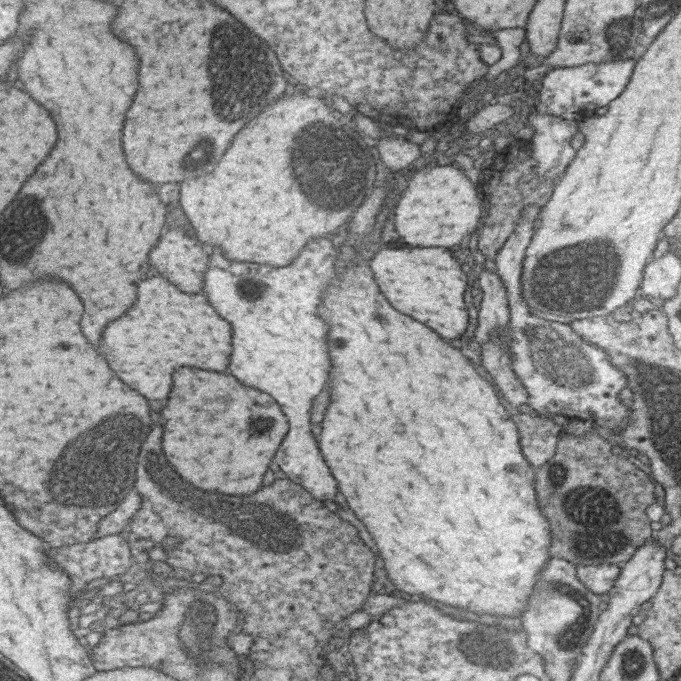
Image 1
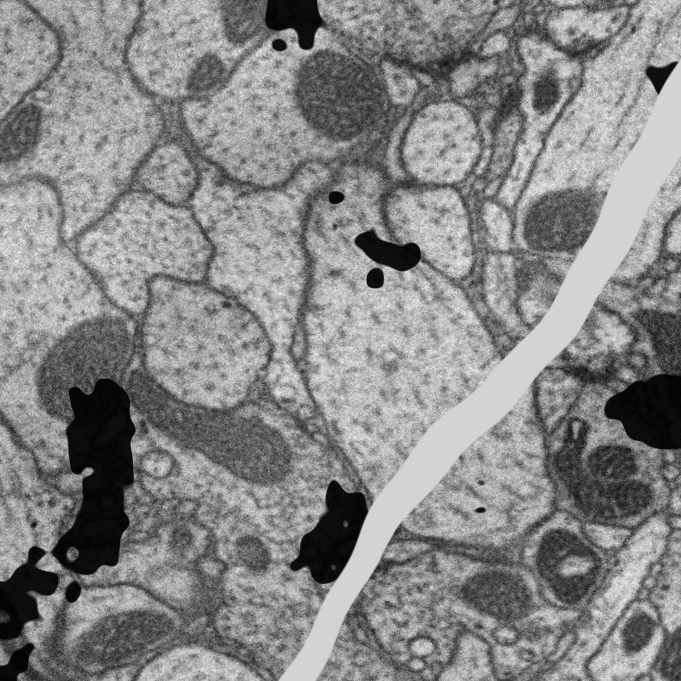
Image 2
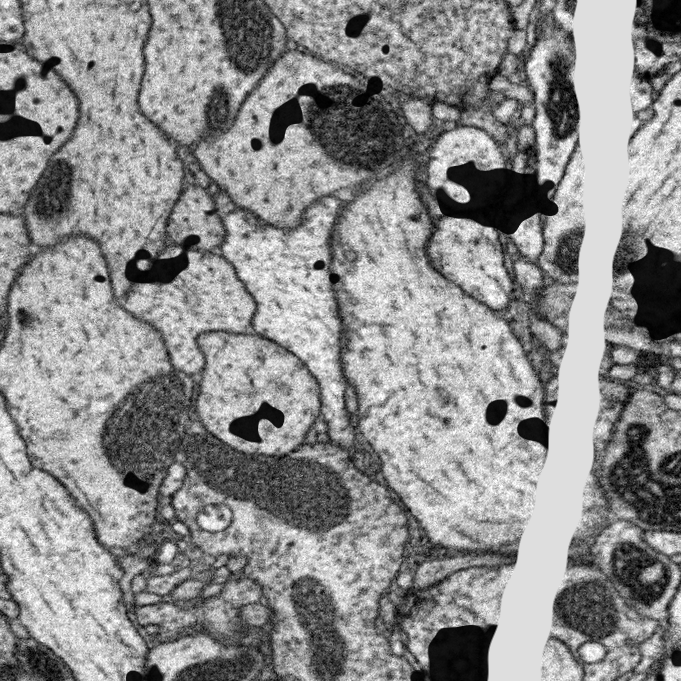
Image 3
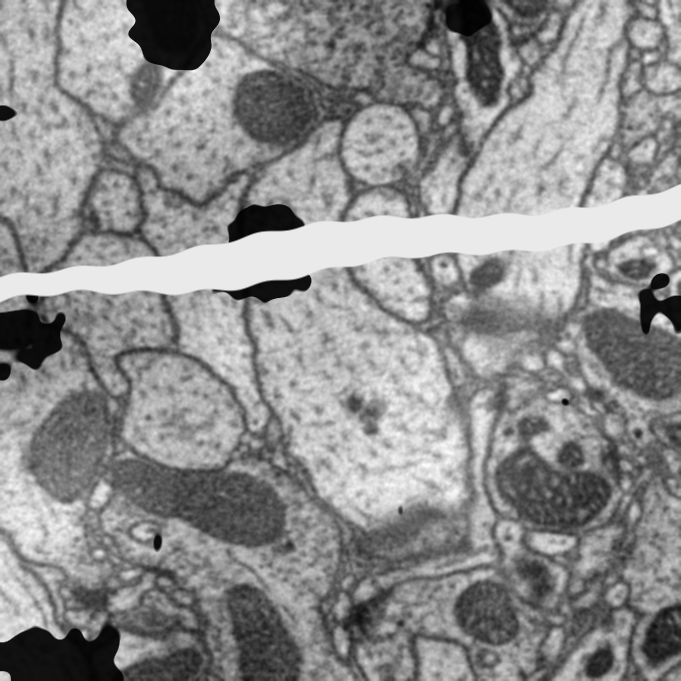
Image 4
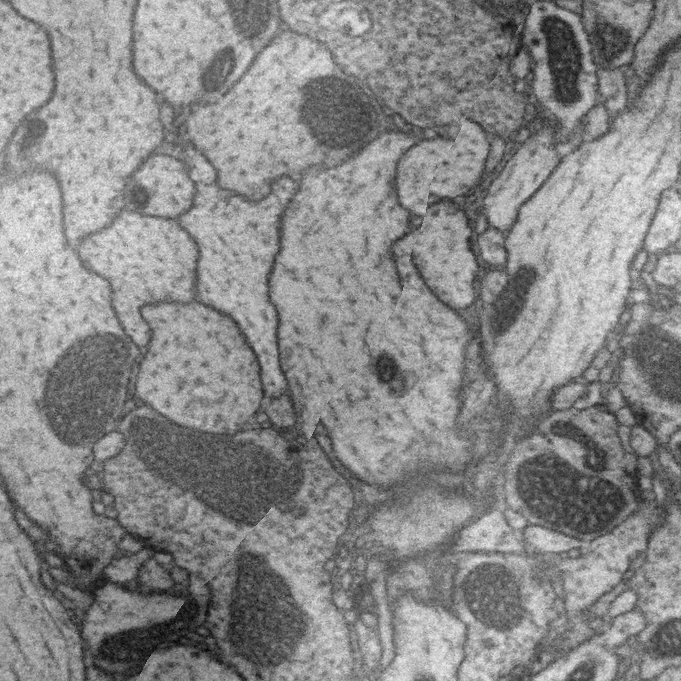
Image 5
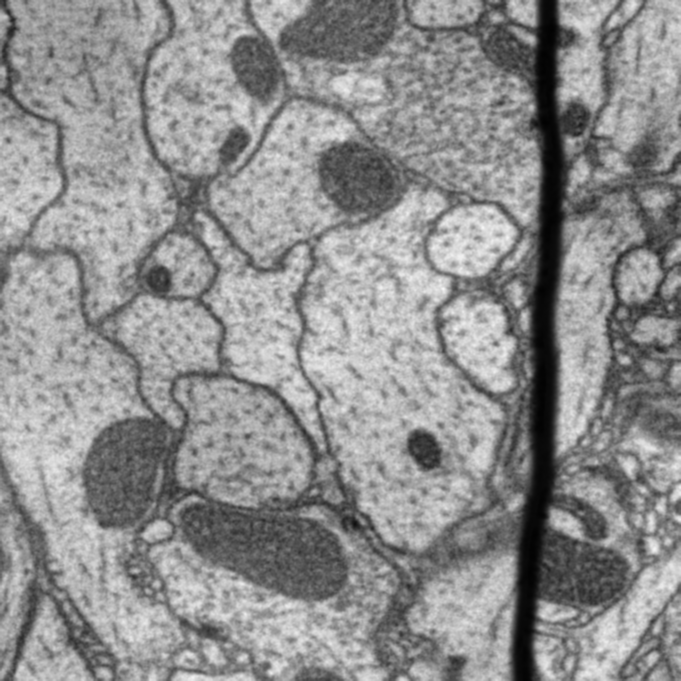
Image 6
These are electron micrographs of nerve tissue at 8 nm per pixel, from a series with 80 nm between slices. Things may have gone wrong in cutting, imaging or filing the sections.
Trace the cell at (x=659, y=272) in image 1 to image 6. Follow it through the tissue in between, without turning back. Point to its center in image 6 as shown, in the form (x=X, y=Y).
(x=638, y=274)

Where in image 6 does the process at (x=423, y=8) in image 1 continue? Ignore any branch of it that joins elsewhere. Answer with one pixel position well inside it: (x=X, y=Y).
(x=440, y=0)

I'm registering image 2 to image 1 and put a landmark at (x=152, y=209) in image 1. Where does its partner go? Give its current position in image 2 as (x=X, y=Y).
(x=150, y=130)

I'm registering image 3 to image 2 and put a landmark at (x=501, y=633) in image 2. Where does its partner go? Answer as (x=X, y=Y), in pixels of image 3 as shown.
(x=586, y=650)

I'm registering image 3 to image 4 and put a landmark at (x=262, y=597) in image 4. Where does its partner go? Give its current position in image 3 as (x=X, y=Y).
(x=323, y=589)

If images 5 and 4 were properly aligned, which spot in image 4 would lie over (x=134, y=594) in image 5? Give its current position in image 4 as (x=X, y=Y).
(x=143, y=621)

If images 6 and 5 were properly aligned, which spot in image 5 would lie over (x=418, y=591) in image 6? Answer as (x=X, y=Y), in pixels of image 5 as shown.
(x=365, y=502)

